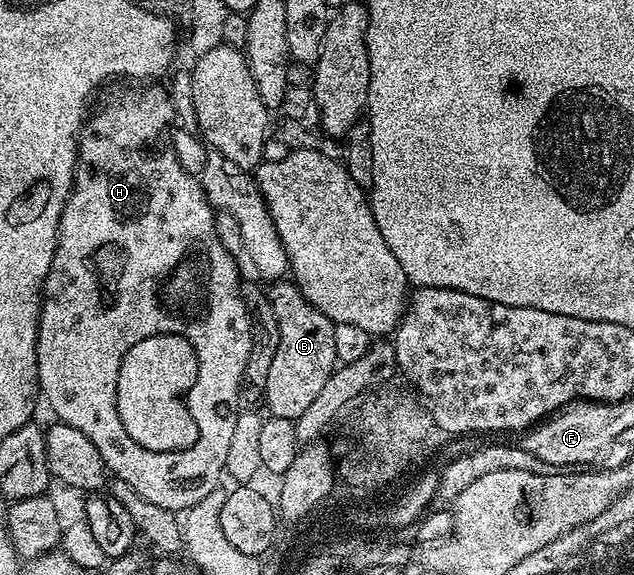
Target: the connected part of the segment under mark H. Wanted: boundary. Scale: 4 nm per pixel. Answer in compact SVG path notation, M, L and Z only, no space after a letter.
M147 83L144 85L147 85L144 89L108 88L106 92L102 94L102 97L104 97L103 102L99 105L99 110L97 110L96 113L94 110L94 112L88 116L87 120L83 123L83 128L79 131L77 148L75 150L75 178L71 184L69 199L61 211L59 228L55 235L53 263L49 263L49 275L45 279L41 290L39 338L35 344L37 347L37 371L39 372L39 391L42 400L47 400L48 407L59 416L56 418L58 418L62 424L68 425L69 427L77 427L77 431L81 431L81 435L85 435L86 438L89 439L89 443L93 443L93 447L97 447L97 451L101 451L101 459L107 464L108 470L110 470L118 480L129 483L129 487L133 487L133 491L137 491L137 495L149 499L149 503L157 503L157 507L186 511L194 507L201 499L205 499L205 495L209 495L209 491L220 488L221 482L219 482L219 476L222 478L225 473L225 455L229 452L229 442L233 439L233 423L241 411L239 404L239 387L243 384L243 372L247 366L249 351L251 350L251 320L247 318L247 308L243 302L239 268L237 268L235 261L229 255L229 251L225 251L225 247L221 247L221 239L217 239L215 209L203 193L200 178L196 176L196 174L194 177L193 174L186 173L186 171L183 170L183 165L179 162L179 157L175 154L174 147L171 146L171 124L175 121L175 105L171 102L170 95L159 86L162 84Z

